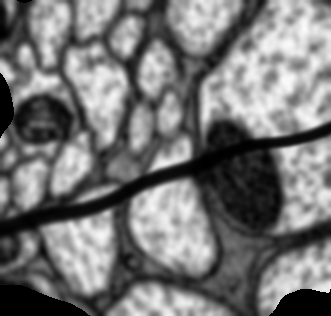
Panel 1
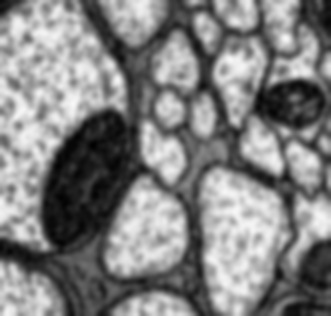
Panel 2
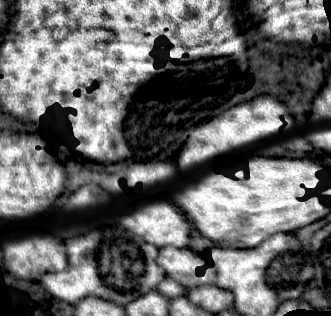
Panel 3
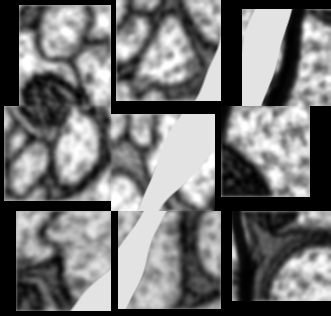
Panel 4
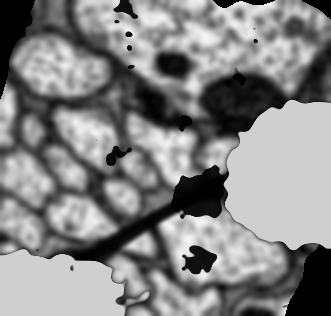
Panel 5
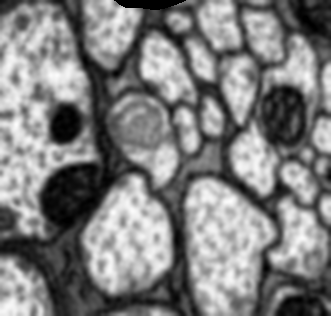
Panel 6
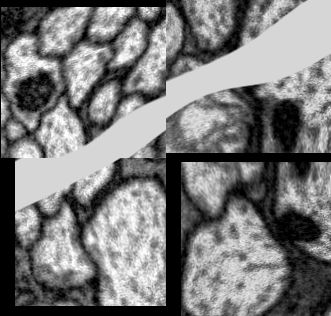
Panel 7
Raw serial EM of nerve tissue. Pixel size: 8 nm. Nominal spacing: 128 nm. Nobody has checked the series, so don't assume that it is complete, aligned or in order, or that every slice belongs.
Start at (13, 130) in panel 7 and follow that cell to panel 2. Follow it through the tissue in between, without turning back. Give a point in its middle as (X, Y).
(324, 144)

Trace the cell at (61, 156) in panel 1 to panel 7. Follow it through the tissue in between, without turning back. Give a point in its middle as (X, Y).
(63, 136)

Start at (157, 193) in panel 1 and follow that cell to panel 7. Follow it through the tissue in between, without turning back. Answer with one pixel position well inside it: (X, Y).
(232, 276)

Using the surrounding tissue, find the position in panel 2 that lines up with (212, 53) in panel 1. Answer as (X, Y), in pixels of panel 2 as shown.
(125, 41)

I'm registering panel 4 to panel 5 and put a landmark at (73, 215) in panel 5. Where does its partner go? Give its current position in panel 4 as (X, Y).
(100, 73)

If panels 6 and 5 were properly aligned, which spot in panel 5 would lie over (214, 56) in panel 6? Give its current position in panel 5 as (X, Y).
(64, 183)

